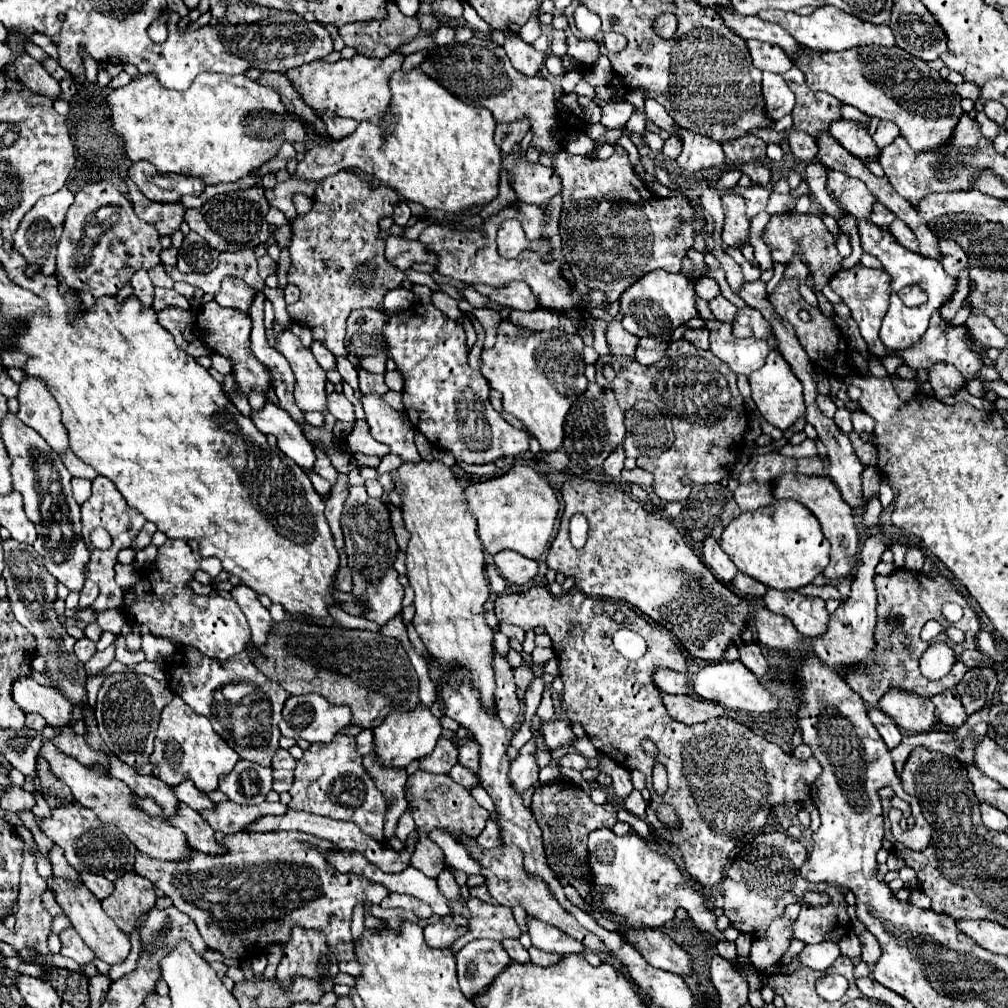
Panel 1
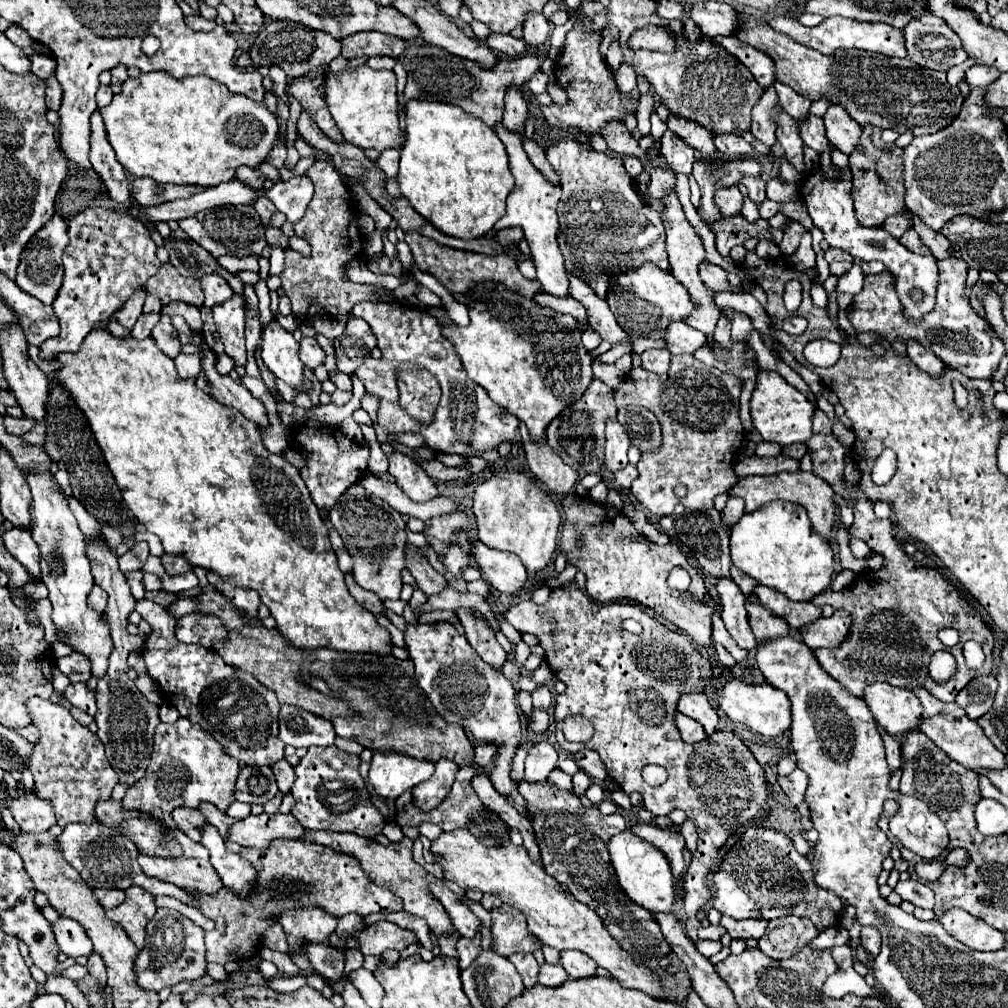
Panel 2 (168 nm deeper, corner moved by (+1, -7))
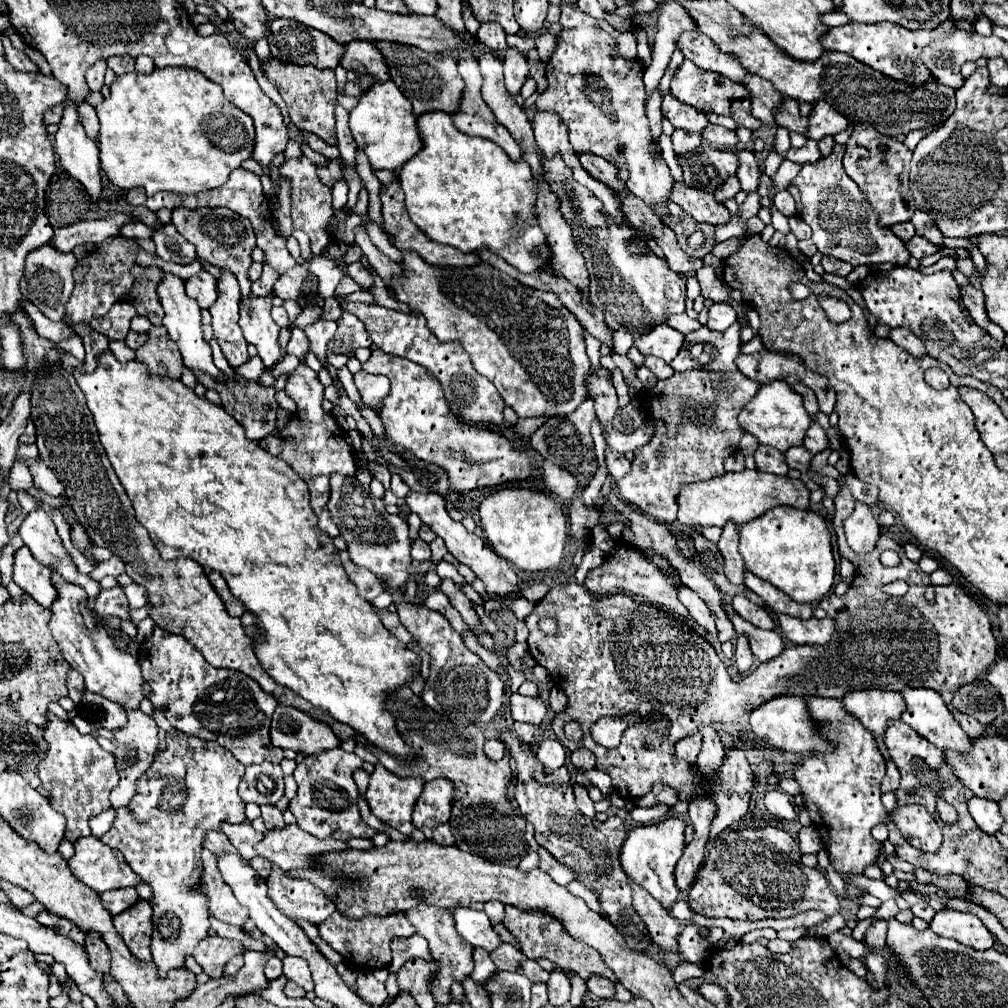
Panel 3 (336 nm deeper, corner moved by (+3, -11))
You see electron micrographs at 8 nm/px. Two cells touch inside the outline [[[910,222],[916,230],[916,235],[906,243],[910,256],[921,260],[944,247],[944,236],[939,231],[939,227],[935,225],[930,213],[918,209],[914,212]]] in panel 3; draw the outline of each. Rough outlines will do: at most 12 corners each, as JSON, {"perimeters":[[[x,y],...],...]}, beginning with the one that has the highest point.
{"perimeters":[[[918,209],[910,222],[916,235],[940,249],[944,236],[930,213]],[[918,235],[907,240],[910,256],[921,260],[940,249]]]}

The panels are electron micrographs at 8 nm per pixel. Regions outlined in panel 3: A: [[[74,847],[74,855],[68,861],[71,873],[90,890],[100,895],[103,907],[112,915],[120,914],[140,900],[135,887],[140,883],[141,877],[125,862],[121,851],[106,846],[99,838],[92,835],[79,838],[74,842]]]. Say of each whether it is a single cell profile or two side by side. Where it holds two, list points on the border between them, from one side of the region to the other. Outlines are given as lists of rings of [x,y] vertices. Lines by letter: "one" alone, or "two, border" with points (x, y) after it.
A: two, border (134, 887), (127, 886), (110, 889), (100, 895)

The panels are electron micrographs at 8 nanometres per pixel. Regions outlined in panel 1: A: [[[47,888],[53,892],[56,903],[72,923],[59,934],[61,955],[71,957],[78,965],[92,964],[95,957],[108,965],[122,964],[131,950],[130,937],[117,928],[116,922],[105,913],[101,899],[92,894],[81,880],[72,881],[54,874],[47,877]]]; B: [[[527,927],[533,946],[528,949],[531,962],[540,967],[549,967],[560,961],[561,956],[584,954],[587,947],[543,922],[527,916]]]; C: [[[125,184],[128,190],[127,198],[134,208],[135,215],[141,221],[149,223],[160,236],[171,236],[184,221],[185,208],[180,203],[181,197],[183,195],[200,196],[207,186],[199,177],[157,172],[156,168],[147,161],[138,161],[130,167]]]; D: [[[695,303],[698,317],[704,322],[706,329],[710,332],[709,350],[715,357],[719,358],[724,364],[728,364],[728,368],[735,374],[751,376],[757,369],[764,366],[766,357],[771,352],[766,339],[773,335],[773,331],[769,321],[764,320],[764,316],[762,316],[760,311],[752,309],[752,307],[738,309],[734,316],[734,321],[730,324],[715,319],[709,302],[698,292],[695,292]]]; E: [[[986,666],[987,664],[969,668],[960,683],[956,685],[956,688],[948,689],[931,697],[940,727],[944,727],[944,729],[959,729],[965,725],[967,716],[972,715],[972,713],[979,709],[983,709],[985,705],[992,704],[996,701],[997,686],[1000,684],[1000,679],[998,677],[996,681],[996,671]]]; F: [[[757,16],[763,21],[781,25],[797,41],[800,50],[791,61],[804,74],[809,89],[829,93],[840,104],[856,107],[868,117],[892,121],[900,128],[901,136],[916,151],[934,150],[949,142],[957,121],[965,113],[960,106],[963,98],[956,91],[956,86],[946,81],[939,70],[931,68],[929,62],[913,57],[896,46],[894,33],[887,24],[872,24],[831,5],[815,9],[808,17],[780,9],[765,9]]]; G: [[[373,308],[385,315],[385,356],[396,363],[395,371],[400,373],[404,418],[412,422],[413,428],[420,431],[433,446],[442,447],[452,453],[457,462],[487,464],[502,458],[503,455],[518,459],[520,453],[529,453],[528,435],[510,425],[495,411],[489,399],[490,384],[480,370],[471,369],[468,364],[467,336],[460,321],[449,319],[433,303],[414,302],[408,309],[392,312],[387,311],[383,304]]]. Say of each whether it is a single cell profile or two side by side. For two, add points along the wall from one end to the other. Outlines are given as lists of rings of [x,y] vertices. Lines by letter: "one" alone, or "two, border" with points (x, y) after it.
A: two, border (72, 926), (83, 941), (95, 956)
B: two, border (532, 946), (547, 952), (554, 952), (560, 956)
C: two, border (127, 178), (149, 200), (179, 202)
D: two, border (731, 324), (731, 332), (734, 336), (743, 338), (755, 337), (765, 340)
E: two, border (955, 688), (954, 690), (959, 696), (967, 715)
F: two, border (800, 46), (804, 45), (820, 51), (843, 50), (845, 48), (871, 44), (895, 46)
G: one

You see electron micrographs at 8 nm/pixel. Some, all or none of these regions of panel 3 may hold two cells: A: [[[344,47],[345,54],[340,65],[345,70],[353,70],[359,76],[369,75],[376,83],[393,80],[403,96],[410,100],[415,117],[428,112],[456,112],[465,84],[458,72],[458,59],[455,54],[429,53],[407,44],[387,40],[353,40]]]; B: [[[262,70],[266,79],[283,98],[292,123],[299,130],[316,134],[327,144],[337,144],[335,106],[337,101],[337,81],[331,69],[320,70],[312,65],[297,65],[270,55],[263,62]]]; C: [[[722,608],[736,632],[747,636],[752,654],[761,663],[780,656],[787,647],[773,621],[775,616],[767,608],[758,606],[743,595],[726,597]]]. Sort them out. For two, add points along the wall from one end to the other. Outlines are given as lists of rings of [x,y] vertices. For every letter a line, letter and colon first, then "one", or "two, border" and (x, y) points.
A: two, border (374, 42), (388, 68), (390, 78)
B: one
C: two, border (730, 598), (731, 606), (742, 618), (761, 628), (776, 630)

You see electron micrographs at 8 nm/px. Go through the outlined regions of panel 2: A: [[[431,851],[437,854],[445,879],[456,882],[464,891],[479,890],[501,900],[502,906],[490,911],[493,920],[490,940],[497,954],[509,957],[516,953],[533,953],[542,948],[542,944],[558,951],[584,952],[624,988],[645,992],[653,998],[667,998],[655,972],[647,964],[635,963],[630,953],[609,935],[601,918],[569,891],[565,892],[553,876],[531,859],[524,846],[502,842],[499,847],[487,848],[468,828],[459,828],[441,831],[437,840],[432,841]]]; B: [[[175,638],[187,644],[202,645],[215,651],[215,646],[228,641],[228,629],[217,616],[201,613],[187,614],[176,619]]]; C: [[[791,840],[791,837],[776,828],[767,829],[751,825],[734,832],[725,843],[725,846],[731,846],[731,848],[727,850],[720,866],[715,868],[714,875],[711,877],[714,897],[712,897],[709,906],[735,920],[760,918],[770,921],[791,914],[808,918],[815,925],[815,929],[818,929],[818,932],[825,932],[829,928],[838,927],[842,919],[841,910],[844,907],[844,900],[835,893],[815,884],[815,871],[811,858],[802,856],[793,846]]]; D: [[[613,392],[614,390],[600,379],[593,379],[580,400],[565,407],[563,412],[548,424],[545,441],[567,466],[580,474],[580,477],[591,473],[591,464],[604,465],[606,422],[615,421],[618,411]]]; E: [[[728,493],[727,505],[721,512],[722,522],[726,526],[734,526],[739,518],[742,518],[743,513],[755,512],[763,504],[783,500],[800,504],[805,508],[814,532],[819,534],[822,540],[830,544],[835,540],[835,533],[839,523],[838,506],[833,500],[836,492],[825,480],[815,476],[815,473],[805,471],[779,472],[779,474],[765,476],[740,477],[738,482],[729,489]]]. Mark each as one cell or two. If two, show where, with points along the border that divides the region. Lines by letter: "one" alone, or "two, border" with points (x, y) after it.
A: two, border (502, 903), (504, 902), (515, 907), (524, 916), (528, 930), (542, 943)
B: one
C: one
D: one
E: two, border (729, 495), (735, 494), (743, 500), (744, 512)

